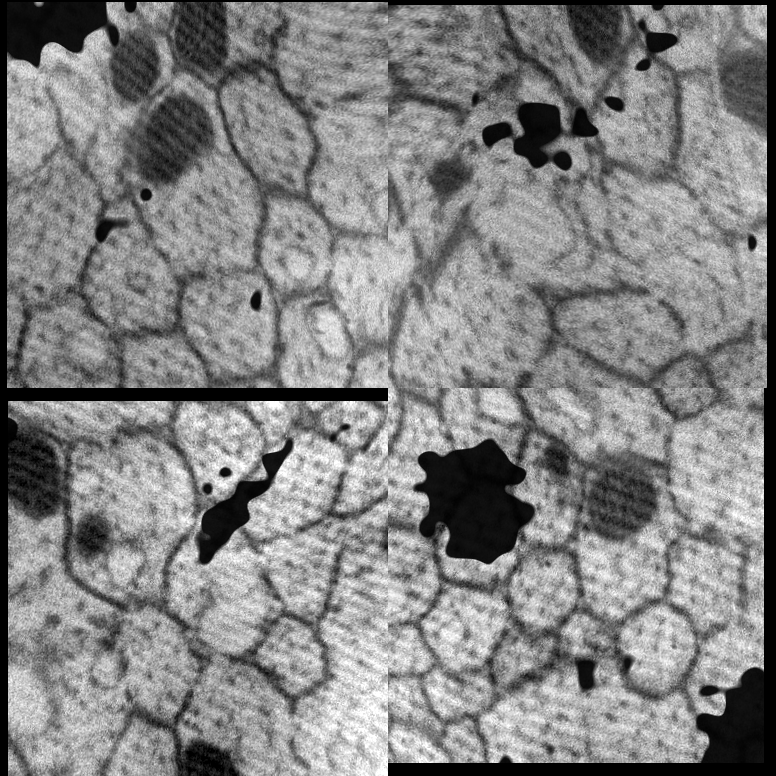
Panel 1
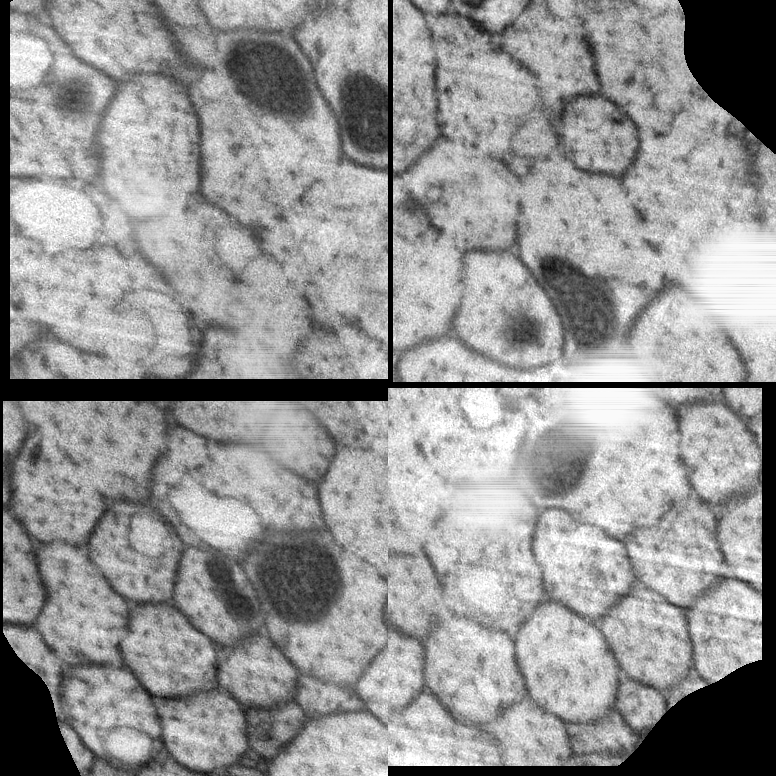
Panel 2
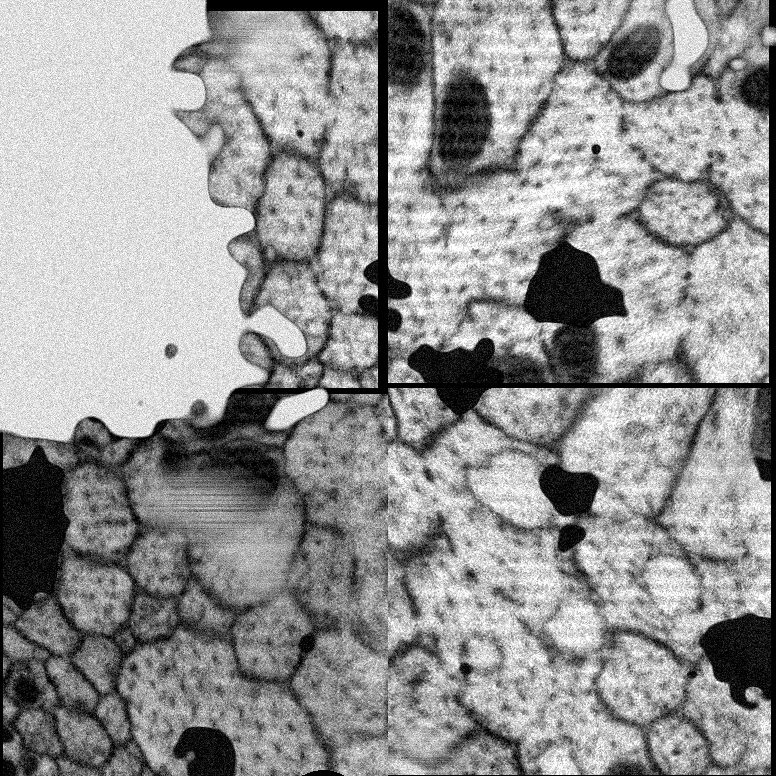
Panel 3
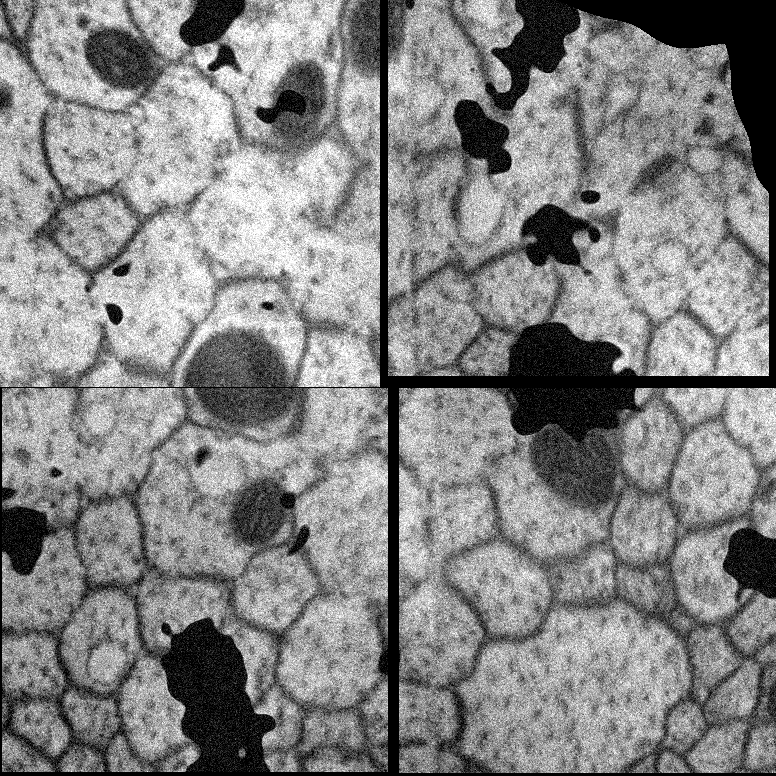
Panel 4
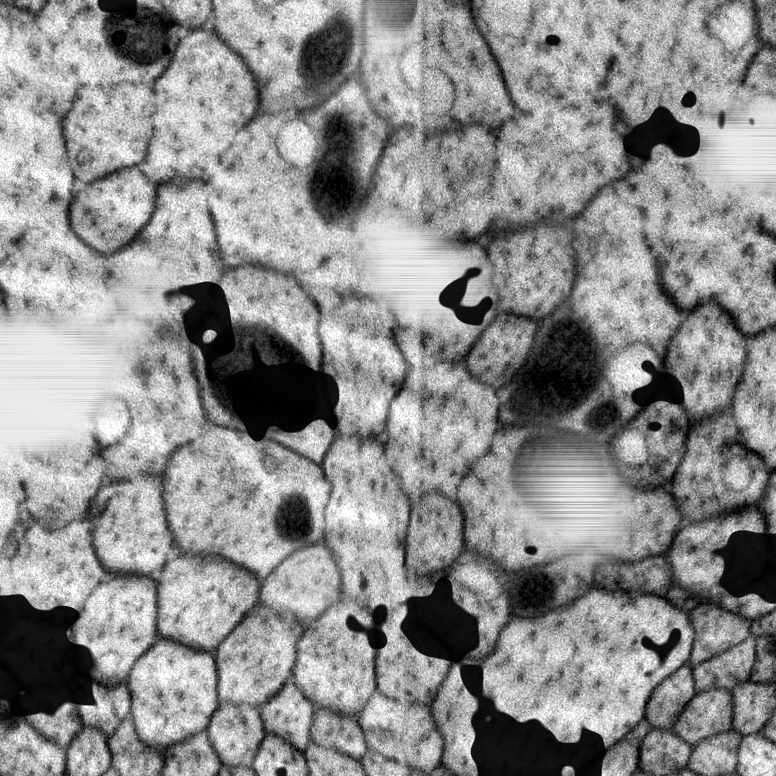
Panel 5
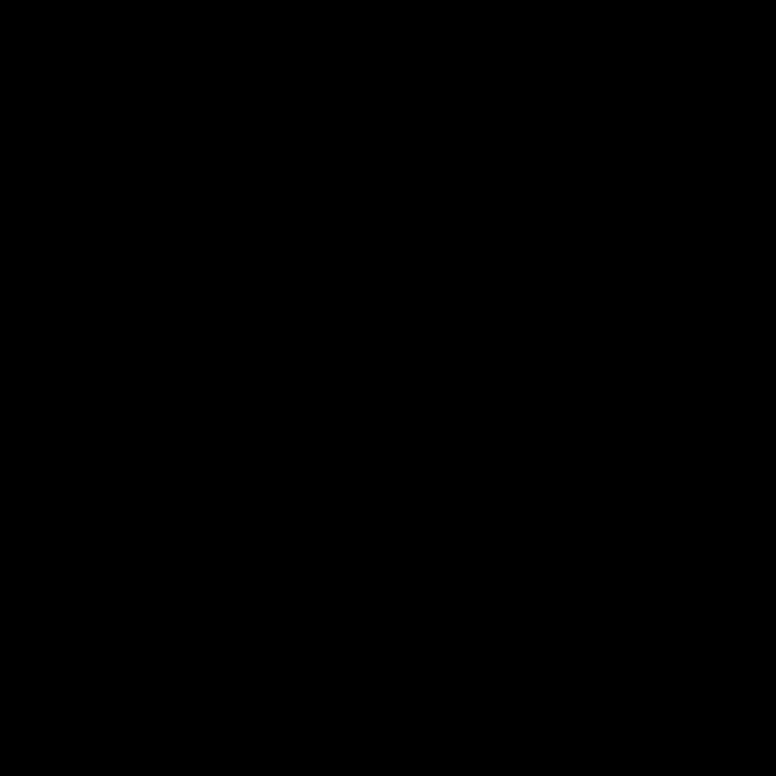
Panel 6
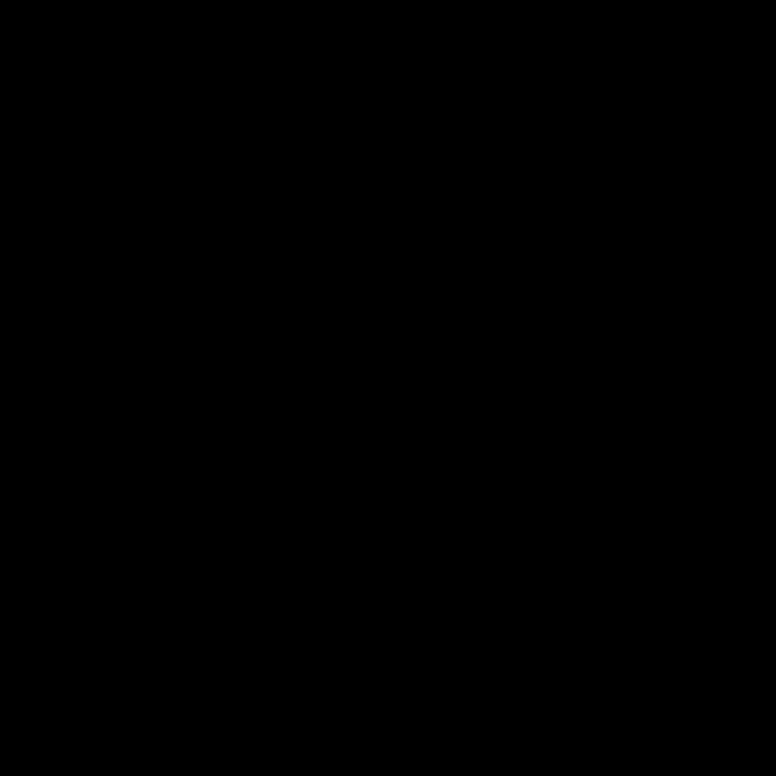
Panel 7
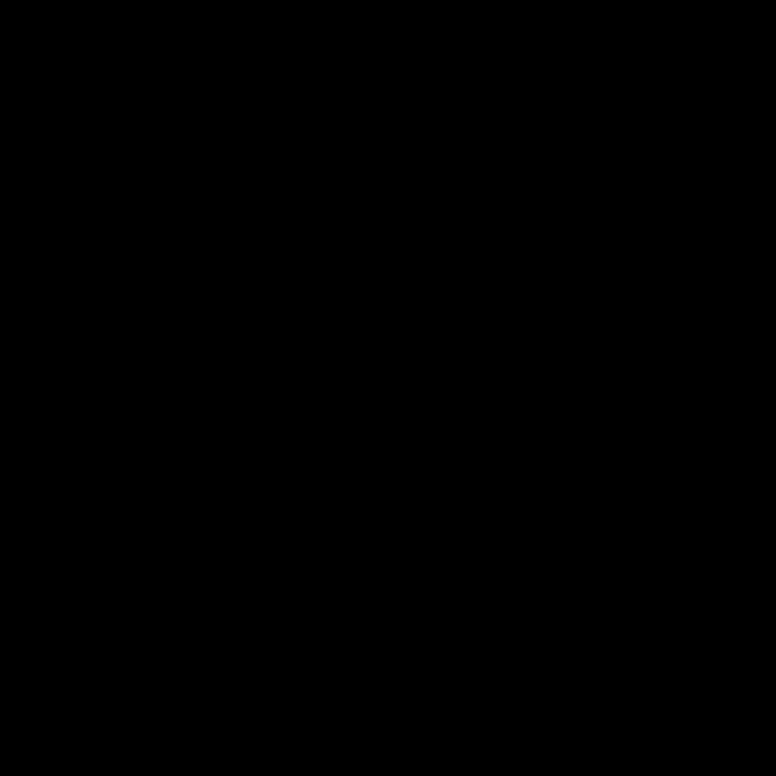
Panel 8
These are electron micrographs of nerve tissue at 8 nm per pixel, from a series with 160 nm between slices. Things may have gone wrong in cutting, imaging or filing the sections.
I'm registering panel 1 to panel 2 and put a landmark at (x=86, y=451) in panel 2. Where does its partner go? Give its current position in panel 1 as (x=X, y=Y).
(x=450, y=305)

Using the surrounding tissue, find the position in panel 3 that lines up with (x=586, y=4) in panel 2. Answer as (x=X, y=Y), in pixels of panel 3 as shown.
(x=726, y=120)

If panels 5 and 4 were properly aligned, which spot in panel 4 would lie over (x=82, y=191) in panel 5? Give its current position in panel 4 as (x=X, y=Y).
(x=69, y=202)

